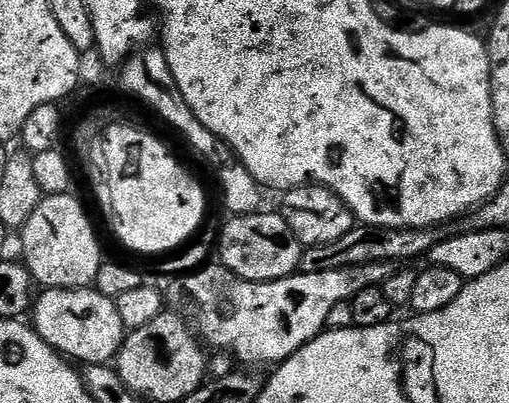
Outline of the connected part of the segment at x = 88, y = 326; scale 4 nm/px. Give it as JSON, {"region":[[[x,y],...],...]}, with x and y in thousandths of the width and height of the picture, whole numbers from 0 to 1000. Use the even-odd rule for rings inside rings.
{"region":[[[100,715],[75,732],[65,759],[67,816],[104,866],[134,891],[149,888],[161,903],[210,903],[234,876],[246,836],[242,797],[228,752],[212,732],[179,715],[118,725]],[[132,819],[139,829],[132,829]]]}

